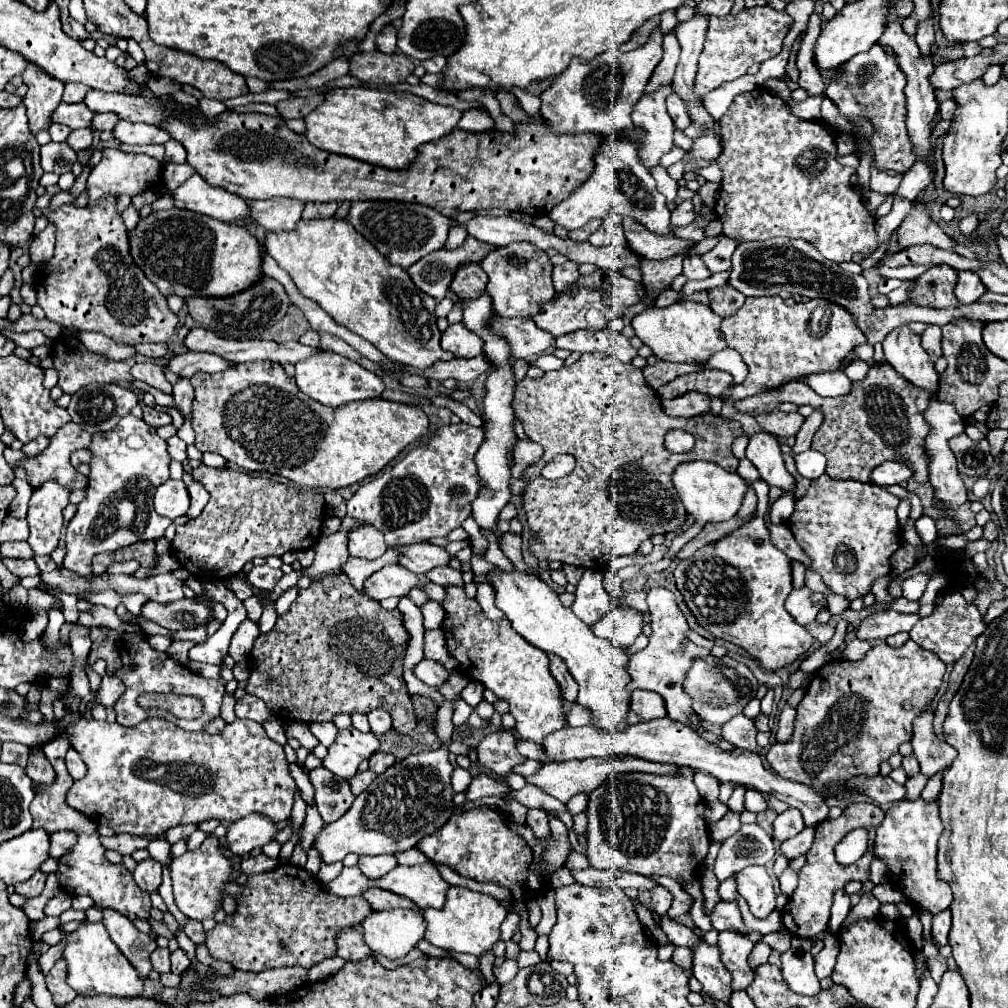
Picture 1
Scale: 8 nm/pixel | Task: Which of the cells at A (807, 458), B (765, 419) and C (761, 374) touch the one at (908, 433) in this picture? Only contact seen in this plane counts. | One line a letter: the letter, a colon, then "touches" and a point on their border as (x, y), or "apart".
A: touches (824, 457)
B: touches (765, 411)
C: touches (767, 391)

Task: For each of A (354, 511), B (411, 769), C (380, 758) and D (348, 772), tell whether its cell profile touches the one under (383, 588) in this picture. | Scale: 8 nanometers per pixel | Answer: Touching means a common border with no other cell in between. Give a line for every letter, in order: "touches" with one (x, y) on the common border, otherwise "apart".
A: apart
B: apart
C: apart
D: apart

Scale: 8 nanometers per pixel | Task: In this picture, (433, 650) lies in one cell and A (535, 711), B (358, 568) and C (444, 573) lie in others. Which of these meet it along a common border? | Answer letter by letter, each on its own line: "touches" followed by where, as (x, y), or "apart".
A: touches (448, 650)
B: apart
C: apart

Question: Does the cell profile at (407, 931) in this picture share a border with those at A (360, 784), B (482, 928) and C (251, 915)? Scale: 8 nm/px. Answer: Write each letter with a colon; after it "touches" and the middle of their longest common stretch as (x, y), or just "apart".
A: apart
B: touches (425, 923)
C: touches (364, 918)

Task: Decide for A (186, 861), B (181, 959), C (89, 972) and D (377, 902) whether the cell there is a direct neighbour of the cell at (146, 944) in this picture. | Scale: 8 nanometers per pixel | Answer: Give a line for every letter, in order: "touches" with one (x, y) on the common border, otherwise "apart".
A: apart
B: apart
C: touches (121, 951)
D: apart

